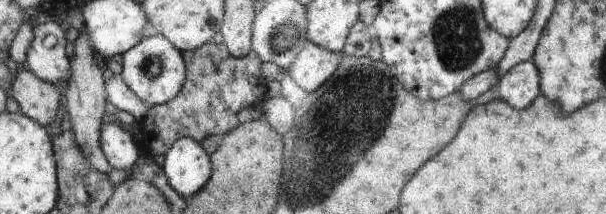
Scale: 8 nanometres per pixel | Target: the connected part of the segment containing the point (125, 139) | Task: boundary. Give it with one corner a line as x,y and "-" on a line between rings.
110,122
104,125
101,143
104,155
115,169
130,170
140,157
132,135
117,123

